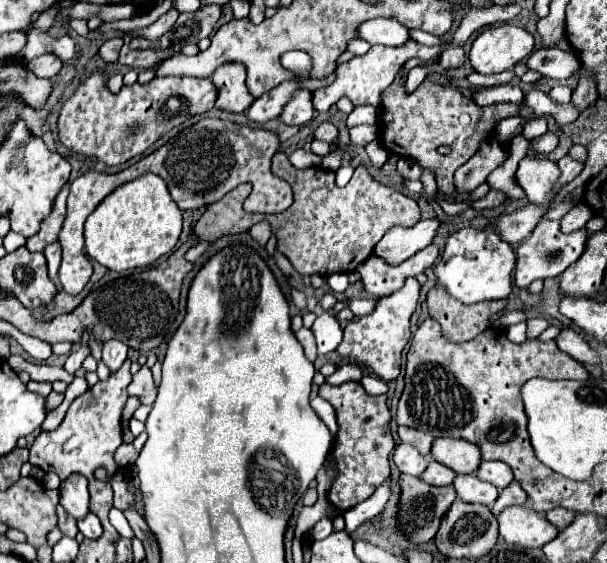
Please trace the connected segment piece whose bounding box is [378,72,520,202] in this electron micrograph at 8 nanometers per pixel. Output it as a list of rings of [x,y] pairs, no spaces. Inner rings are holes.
[[[398,72],[396,80],[382,92],[380,102],[380,118],[378,118],[378,130],[380,130],[380,144],[386,152],[392,152],[402,158],[416,160],[422,170],[430,170],[436,176],[438,190],[446,196],[452,196],[456,202],[470,200],[470,194],[460,194],[454,186],[454,172],[462,164],[466,164],[480,148],[482,140],[492,140],[494,130],[500,120],[518,116],[520,108],[516,104],[494,104],[480,108],[474,104],[472,98],[466,98],[460,94],[454,86],[440,86],[430,80],[424,80],[414,92],[406,92],[402,84],[402,72]],[[448,144],[452,146],[452,154],[442,156],[438,154],[438,146]]]

